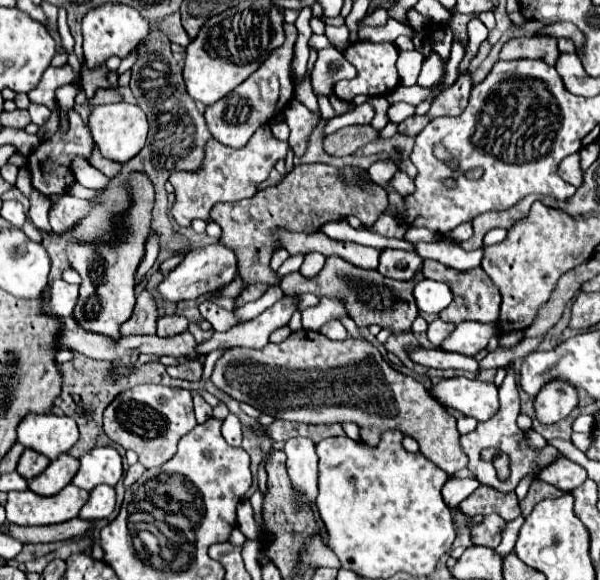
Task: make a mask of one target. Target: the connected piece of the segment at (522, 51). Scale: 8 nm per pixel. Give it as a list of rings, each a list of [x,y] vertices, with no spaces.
[[[531,36],[531,38],[513,38],[501,50],[501,60],[519,60],[519,58],[541,58],[547,64],[555,64],[559,58],[557,38],[553,36]]]

